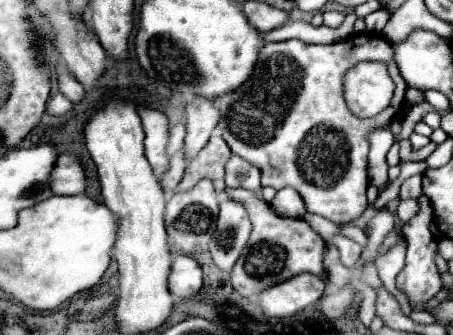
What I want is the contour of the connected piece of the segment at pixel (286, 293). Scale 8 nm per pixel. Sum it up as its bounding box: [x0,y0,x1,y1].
[259,273,325,317]

